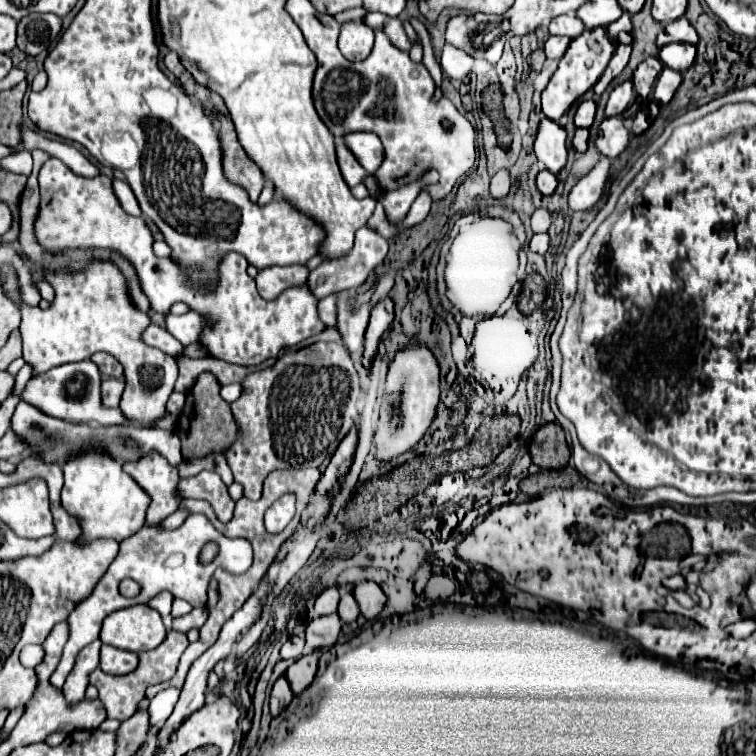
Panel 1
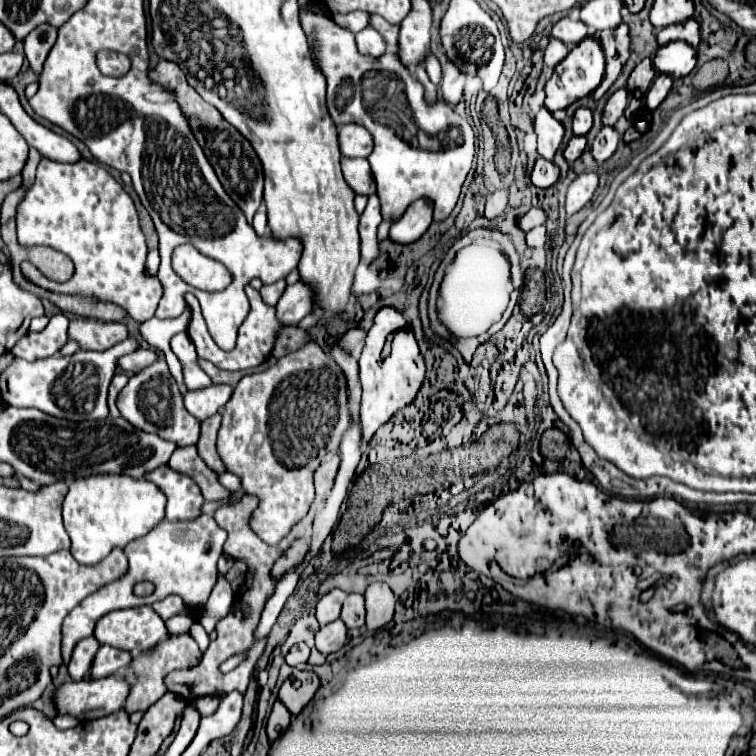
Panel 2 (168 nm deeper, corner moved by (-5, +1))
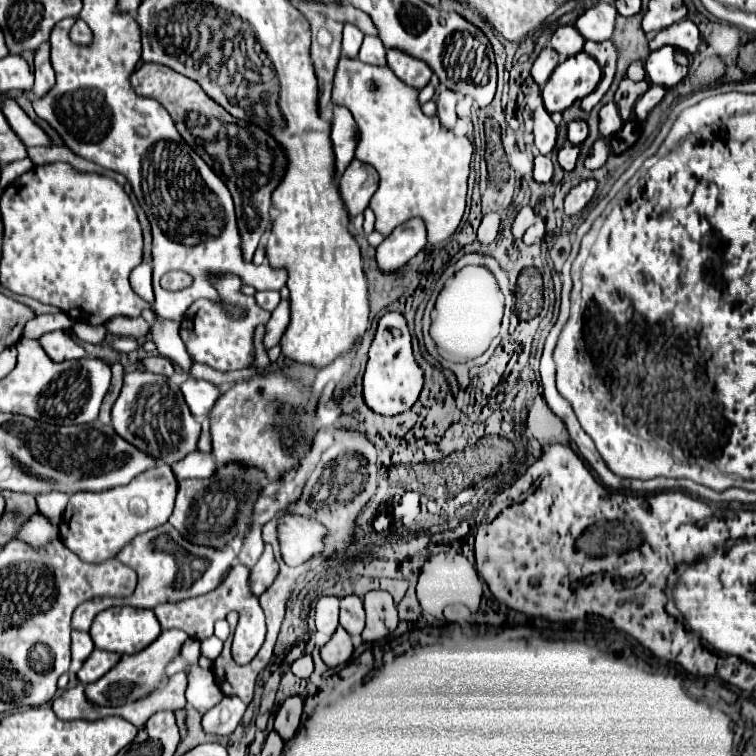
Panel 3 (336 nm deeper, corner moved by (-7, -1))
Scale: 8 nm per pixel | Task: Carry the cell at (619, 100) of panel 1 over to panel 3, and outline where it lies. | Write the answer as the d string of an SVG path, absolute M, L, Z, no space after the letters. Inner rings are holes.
M607 103L601 107L599 111L599 133L601 137L609 137L615 131L619 131L623 127L623 119L619 115L619 109L615 103Z

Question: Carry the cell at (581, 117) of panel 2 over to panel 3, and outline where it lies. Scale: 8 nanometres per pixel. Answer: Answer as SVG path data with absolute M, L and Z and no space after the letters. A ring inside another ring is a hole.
M571 121L567 127L567 141L573 145L581 145L587 139L587 123L585 121Z

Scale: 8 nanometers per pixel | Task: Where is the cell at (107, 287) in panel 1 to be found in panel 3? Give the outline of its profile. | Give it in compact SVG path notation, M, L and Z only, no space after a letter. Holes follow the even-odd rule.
M133 371L125 375L123 389L111 411L111 425L119 437L165 465L173 465L195 451L201 433L201 425L191 415L181 389L167 377L149 371Z

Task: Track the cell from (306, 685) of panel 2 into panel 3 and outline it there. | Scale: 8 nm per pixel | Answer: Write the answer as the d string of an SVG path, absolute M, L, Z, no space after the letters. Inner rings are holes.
M293 695L293 697L285 699L285 703L281 705L281 709L277 711L275 733L279 733L279 737L283 739L283 743L287 743L289 739L295 737L301 713L303 713L303 697L301 695Z

